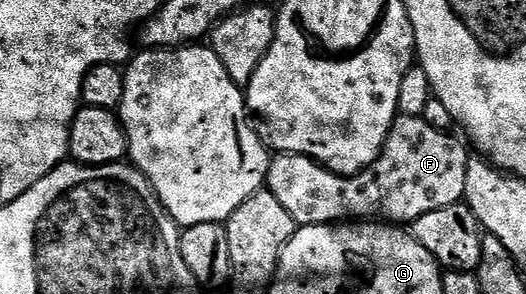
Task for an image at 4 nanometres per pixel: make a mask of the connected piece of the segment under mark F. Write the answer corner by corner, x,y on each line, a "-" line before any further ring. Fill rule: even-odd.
402,114
396,116
393,126
387,135
387,141
383,144
381,154
375,159
369,167
361,170
356,176
339,176
335,172
331,172
328,168
323,167
318,160
311,160
308,156
294,156
288,152
276,155
271,161
269,170
267,171
266,191
273,194
273,198
277,198
277,202
281,202
281,206
285,206
285,210
289,210
289,214
295,219
296,225
304,224
333,224
343,222
350,218
355,222
386,222
396,226
410,226
417,218
421,218
421,214
429,214
432,210
441,210
441,206
453,206
463,200
465,194
465,170
467,169
467,161
469,159
468,145
458,140
457,137
451,136
450,131
442,132
433,126
429,126
429,122
424,120
422,116
404,116

